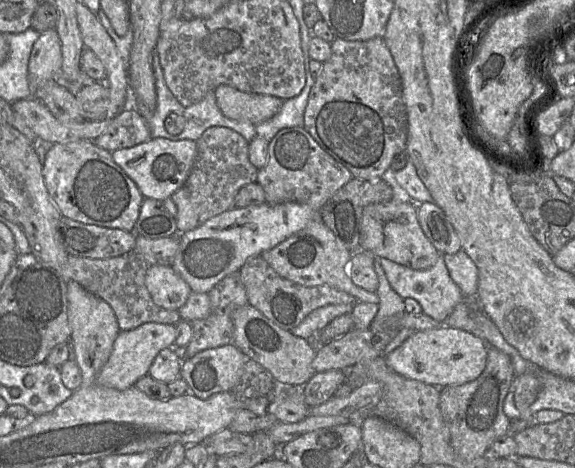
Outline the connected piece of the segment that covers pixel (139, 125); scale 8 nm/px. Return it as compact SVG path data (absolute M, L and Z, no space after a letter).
M125 108L113 119L105 132L93 140L98 147L113 152L131 148L151 139L146 119L133 108Z

